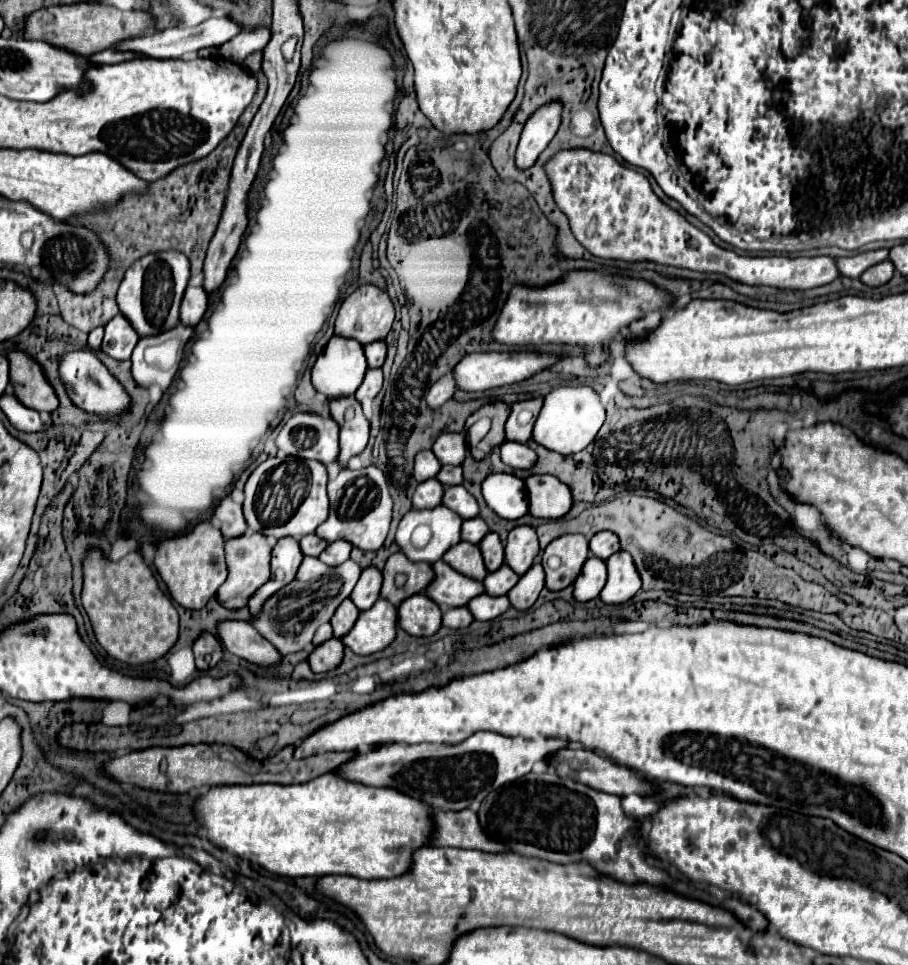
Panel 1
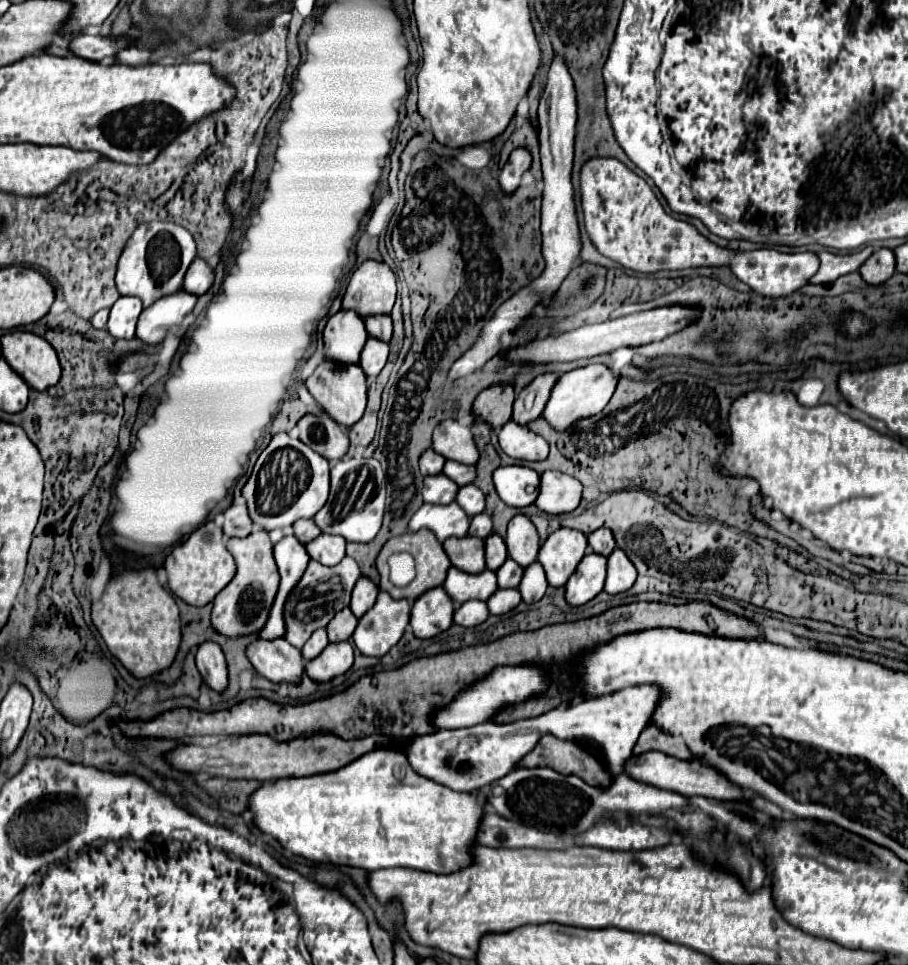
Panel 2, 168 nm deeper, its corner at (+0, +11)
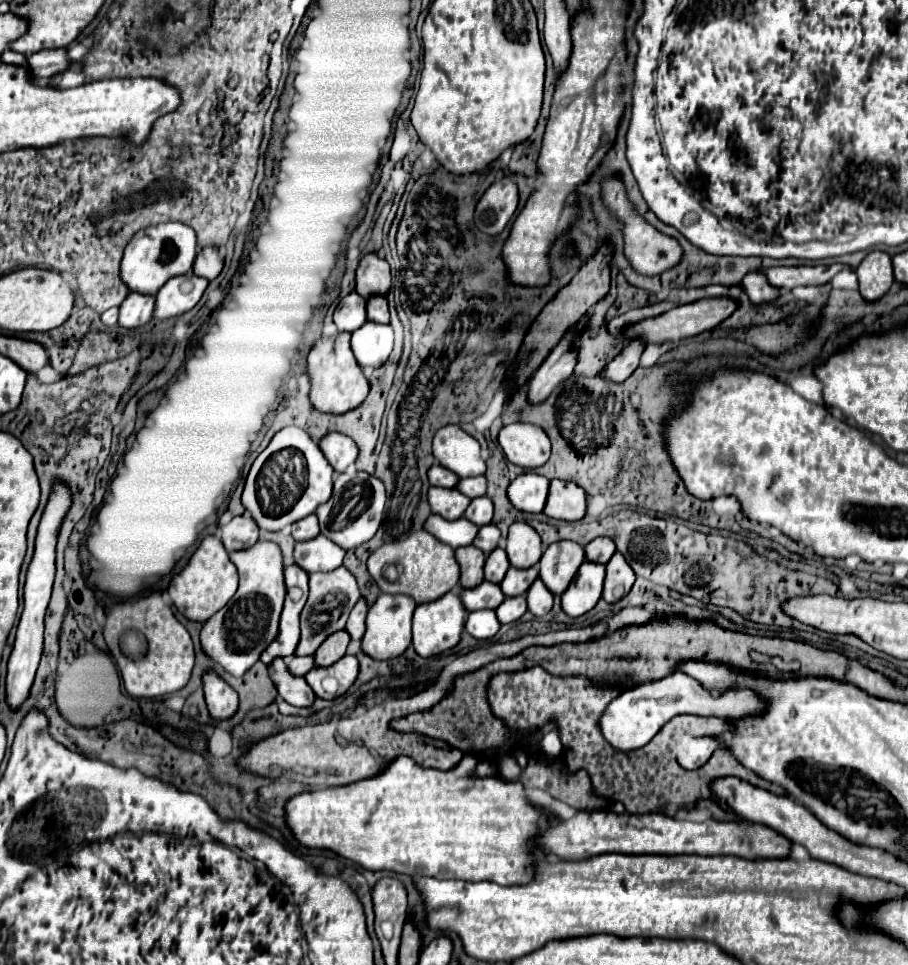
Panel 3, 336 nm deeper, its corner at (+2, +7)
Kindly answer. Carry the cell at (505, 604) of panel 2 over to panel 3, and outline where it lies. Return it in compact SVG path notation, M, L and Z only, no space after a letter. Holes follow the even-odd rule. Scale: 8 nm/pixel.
M520 595L520 597L506 597L504 603L496 609L496 615L498 615L498 621L500 623L512 623L512 621L518 621L528 609L526 609L526 597Z

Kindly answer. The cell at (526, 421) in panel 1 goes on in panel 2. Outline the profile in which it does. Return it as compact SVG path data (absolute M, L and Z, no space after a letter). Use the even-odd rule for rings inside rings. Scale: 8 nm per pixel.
M546 373L536 377L528 387L524 387L516 401L514 401L514 411L512 411L512 421L518 425L528 425L530 421L538 419L544 411L544 405L550 397L550 389L554 387L558 375Z

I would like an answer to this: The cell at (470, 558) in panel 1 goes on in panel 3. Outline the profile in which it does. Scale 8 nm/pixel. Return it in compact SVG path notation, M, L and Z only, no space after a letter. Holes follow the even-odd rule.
M468 545L468 547L456 549L456 559L458 559L460 569L462 569L462 575L460 575L462 589L472 589L480 581L484 581L486 555L478 547Z

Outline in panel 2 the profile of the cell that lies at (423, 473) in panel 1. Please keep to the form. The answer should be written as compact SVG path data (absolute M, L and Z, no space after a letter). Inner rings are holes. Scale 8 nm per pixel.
M428 449L426 453L422 453L420 457L420 473L422 475L438 475L442 473L442 467L444 467L444 457L434 453L434 449Z

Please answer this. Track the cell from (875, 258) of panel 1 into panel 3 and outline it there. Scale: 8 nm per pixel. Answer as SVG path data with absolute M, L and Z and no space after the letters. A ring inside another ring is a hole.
M830 265L830 267L758 267L760 273L768 279L770 285L776 289L794 289L798 285L826 285L832 281L836 273L840 273L844 265Z

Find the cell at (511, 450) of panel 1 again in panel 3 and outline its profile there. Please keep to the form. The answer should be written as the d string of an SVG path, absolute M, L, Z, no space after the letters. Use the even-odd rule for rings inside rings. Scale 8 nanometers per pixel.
M510 423L500 429L498 443L506 459L524 469L536 469L550 457L550 441L538 425Z

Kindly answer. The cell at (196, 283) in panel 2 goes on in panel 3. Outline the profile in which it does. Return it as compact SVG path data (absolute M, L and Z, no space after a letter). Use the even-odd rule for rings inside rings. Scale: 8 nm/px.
M204 247L198 253L192 271L196 275L206 277L208 281L212 281L212 279L218 277L218 273L222 271L222 267L224 267L224 257L220 255L220 249L218 247Z

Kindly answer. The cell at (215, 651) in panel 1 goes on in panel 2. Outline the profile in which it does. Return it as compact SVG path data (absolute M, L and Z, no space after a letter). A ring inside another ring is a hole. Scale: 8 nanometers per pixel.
M204 641L196 653L196 665L200 675L214 691L222 691L228 683L226 679L226 661L218 643Z

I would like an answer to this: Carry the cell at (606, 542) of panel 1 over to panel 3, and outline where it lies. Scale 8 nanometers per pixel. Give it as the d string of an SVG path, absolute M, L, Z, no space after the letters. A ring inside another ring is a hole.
M596 537L584 547L584 551L586 551L586 561L606 563L614 555L616 545L610 541L610 537Z

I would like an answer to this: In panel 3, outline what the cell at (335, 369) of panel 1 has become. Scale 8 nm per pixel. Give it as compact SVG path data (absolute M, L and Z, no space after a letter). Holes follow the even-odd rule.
M356 291L346 295L334 311L334 323L336 323L338 331L354 333L356 329L360 329L360 325L366 323L366 301L364 301L364 297L358 297Z

